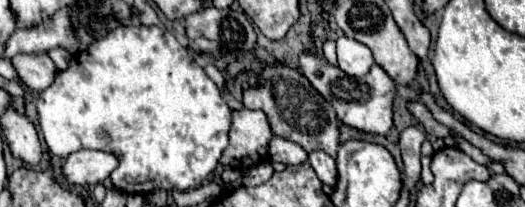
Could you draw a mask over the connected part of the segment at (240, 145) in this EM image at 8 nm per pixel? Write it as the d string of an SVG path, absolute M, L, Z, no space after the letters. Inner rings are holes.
M238 110L232 112L230 144L224 150L220 162L232 168L244 168L250 162L260 164L268 158L268 144L274 138L268 118L262 110Z

